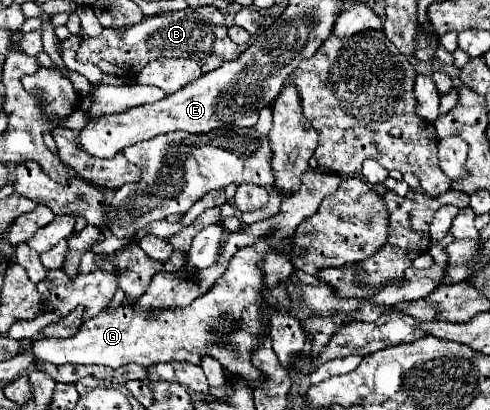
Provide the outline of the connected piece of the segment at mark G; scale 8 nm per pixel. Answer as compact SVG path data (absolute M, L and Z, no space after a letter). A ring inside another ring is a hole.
M259 238L251 248L241 248L233 256L227 274L223 274L205 296L197 298L197 302L191 302L189 306L137 310L133 302L125 300L117 310L103 310L89 318L73 338L45 338L33 342L33 354L37 360L51 364L99 364L107 368L121 368L131 362L153 366L175 360L199 364L201 356L213 356L225 370L233 376L245 378L249 386L255 388L261 380L261 372L251 364L251 352L257 348L267 326L261 318L267 316L271 308L283 312L291 308L289 294L283 286L275 286L267 298L261 296L263 272L259 270L259 264L269 252L273 252L273 246L269 246L265 238Z

